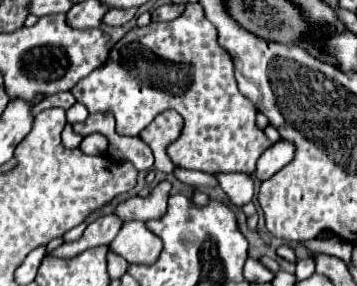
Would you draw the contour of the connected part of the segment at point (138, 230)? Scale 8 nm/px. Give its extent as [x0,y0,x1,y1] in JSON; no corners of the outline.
[107,221,163,265]

